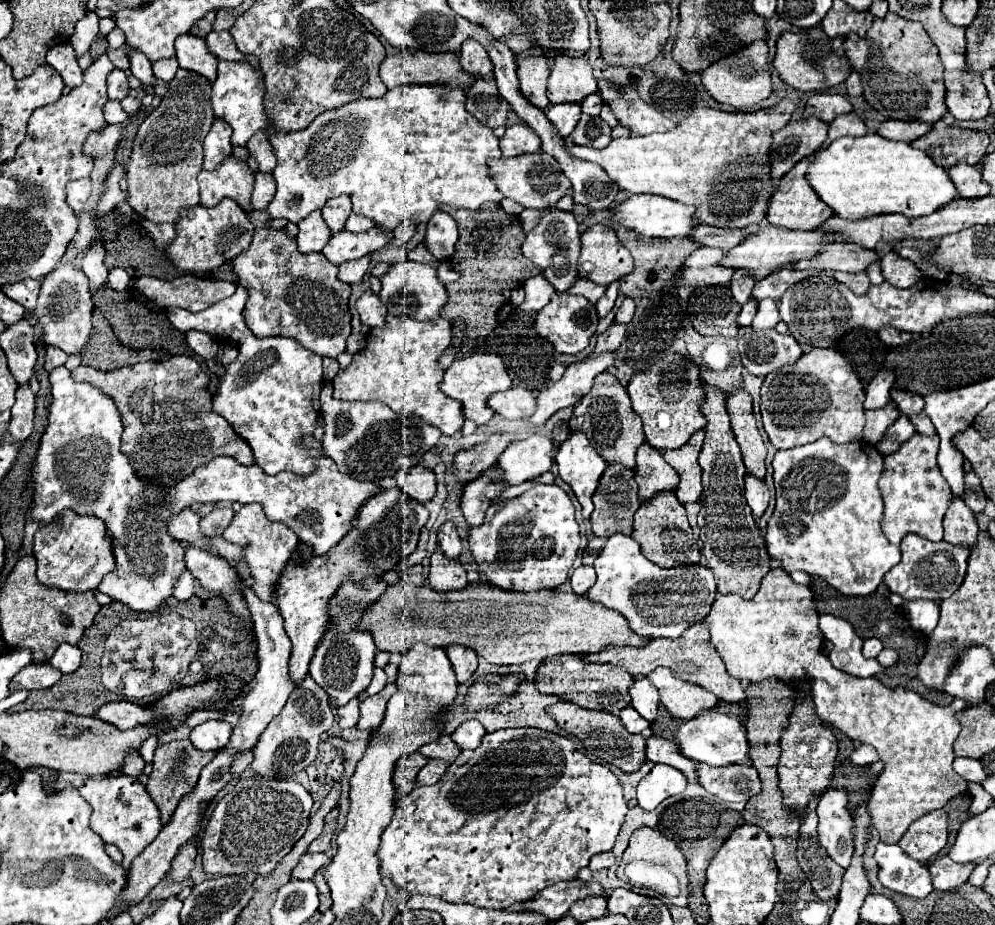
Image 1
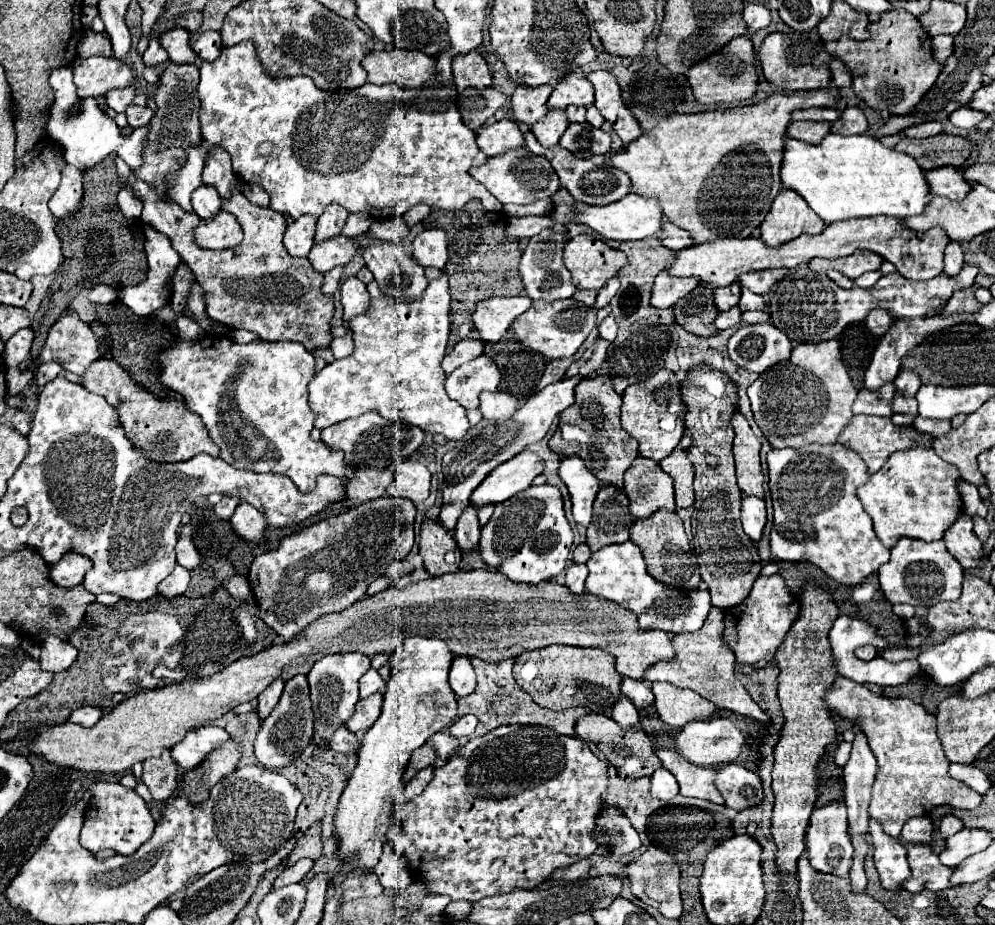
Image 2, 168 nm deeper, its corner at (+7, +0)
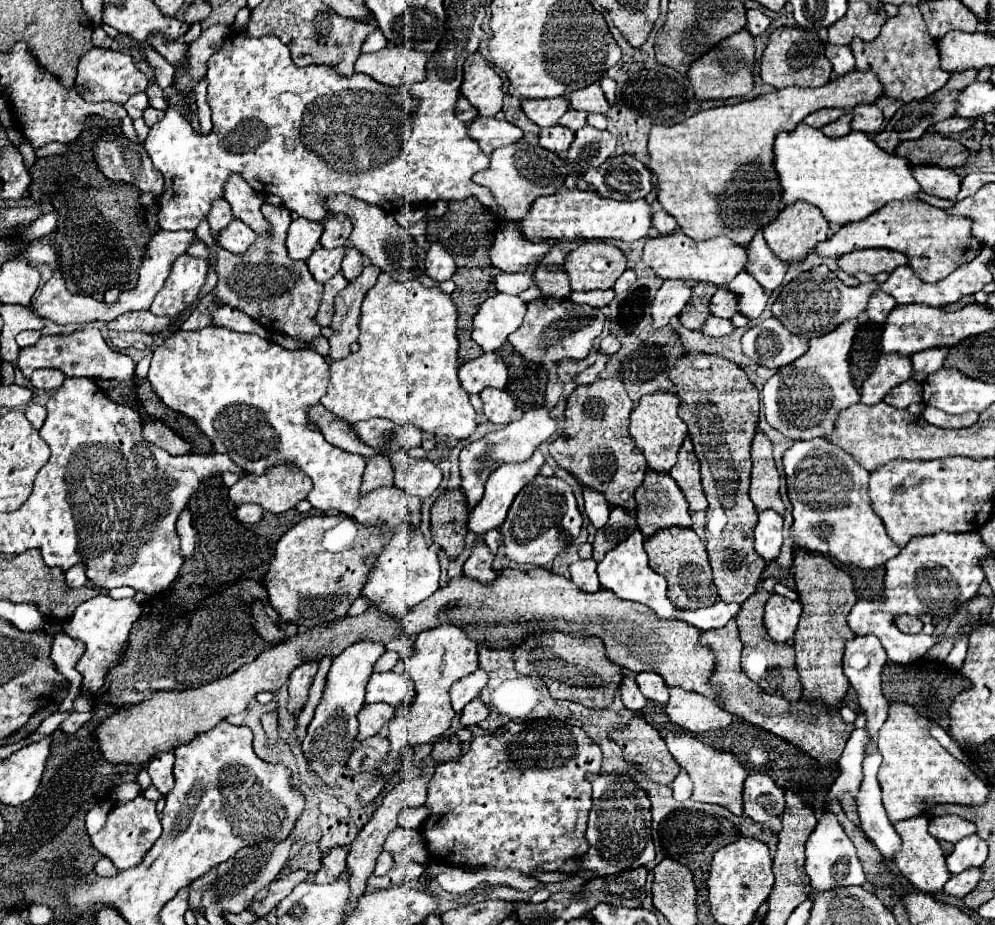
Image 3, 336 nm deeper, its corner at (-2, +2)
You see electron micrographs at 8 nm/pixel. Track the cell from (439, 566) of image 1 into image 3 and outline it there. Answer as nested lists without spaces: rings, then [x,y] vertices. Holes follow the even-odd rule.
[[[461,491],[441,493],[431,507],[431,537],[433,543],[441,547],[441,551],[455,559],[461,555],[465,547],[467,535],[467,513],[465,497]]]

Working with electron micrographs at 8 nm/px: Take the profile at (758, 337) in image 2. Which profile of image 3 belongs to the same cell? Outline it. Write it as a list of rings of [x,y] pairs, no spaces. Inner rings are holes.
[[[765,319],[745,331],[741,337],[743,353],[767,369],[779,369],[801,357],[809,345],[793,335],[779,319]]]

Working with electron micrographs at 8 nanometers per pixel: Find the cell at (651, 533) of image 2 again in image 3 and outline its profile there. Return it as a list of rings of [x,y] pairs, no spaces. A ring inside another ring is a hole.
[[[659,529],[655,537],[645,539],[645,551],[649,555],[651,569],[667,579],[667,597],[679,609],[699,609],[717,601],[717,589],[713,585],[705,543],[693,529]]]

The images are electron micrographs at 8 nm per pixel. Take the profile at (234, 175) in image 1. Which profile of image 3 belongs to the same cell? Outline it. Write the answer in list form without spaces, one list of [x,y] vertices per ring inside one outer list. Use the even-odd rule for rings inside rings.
[[[225,199],[211,201],[211,213],[207,215],[211,231],[219,231],[219,229],[227,227],[231,219],[233,219],[233,213],[231,213],[231,207],[229,207],[229,203]]]

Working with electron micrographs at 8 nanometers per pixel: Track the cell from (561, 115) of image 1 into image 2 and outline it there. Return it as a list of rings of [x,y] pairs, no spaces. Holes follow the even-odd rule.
[[[554,109],[554,111],[548,111],[548,115],[542,117],[538,123],[534,123],[532,131],[542,147],[554,147],[554,145],[558,145],[558,141],[568,125],[570,123],[568,123],[564,111]]]

